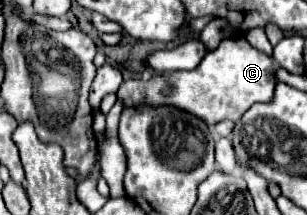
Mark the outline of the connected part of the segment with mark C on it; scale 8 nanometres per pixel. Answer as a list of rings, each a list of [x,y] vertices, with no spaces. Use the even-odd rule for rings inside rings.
[[[235,34],[233,38],[229,40],[223,40],[215,50],[211,50],[203,60],[201,64],[195,68],[195,70],[181,70],[181,72],[173,72],[171,78],[167,80],[165,74],[155,74],[149,82],[143,82],[143,80],[127,80],[121,84],[119,92],[117,92],[117,98],[121,98],[125,102],[125,106],[137,106],[137,104],[143,104],[143,102],[149,102],[153,106],[159,106],[159,104],[171,104],[171,106],[177,106],[185,112],[191,112],[195,116],[199,116],[201,120],[205,120],[207,124],[217,124],[221,120],[231,120],[231,122],[239,122],[239,118],[257,102],[271,102],[273,98],[273,90],[275,90],[275,72],[277,72],[277,66],[273,64],[273,58],[259,52],[257,48],[253,48],[245,36],[239,36]]]

